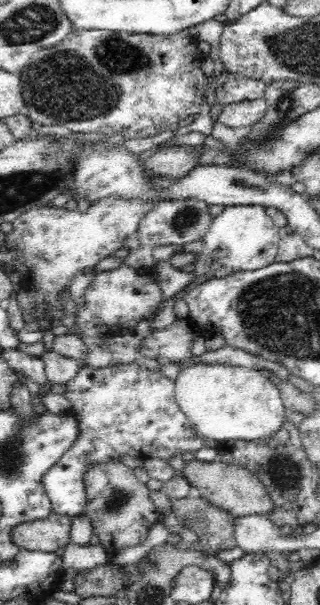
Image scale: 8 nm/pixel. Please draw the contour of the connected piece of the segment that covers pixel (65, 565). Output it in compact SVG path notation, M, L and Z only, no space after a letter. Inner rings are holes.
M73 542L67 543L61 564L62 578L73 580L79 571L93 569L93 567L109 563L109 561L108 552L100 543L87 547Z

